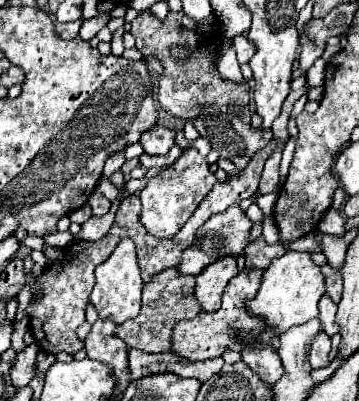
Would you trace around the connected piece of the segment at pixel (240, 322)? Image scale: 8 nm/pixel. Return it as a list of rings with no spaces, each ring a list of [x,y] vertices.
[[[252,270],[252,272],[240,272],[236,278],[230,280],[230,284],[224,290],[222,296],[222,308],[214,314],[198,314],[192,320],[182,320],[176,322],[176,326],[172,328],[172,340],[170,340],[170,352],[196,362],[196,360],[210,360],[210,358],[218,358],[222,356],[226,350],[242,350],[242,344],[264,344],[264,346],[272,346],[274,350],[280,348],[280,334],[272,332],[262,318],[250,314],[246,310],[246,302],[250,298],[256,296],[258,288],[260,288],[260,278],[262,278],[262,270]]]

